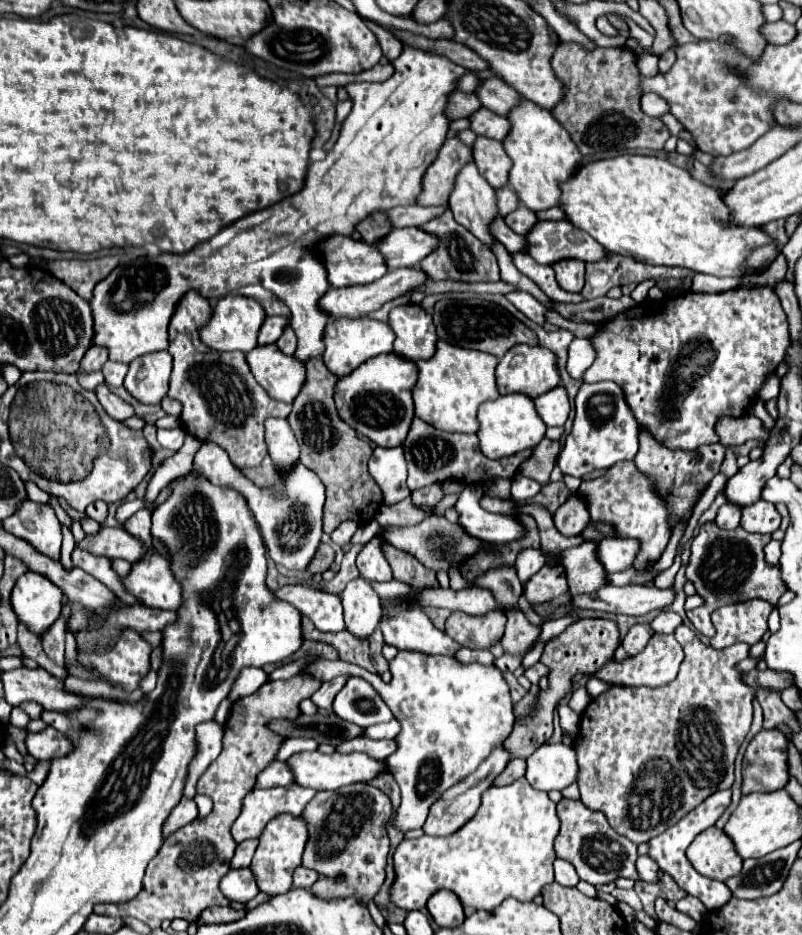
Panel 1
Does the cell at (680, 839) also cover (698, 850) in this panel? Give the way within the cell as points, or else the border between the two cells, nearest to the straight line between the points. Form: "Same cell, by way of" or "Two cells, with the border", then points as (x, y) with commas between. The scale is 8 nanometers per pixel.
Two cells, with the border (715, 826), (699, 833), (691, 845), (689, 845), (686, 854), (687, 859), (689, 859), (693, 867), (701, 875), (725, 882)

